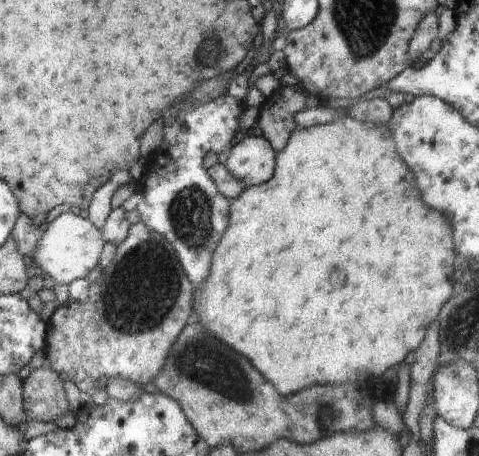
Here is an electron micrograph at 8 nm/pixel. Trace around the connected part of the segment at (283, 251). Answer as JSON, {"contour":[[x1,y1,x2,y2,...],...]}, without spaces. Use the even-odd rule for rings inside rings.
{"contour":[[347,115,323,125,295,128,288,144,276,154,273,177,261,185,245,188,230,203,228,228,214,251,208,278,200,291,195,292,199,293,199,299,195,297,193,319,211,329,223,343,231,347,235,345,233,349,245,355,281,395,286,396,312,385,337,386,381,379,387,369,403,362,409,352,416,351,428,327,437,320,441,308,453,295,451,277,457,251,452,240,451,222,444,213,423,205,416,179,411,175,413,171,407,169,395,149,396,143,389,125,361,123],[361,185,369,191,365,193,367,201,363,197,363,207,359,205]]}

